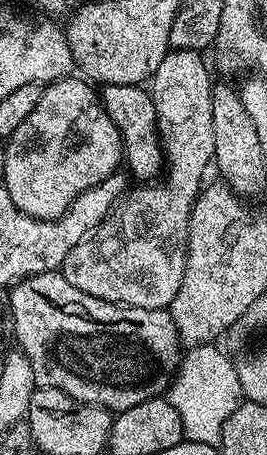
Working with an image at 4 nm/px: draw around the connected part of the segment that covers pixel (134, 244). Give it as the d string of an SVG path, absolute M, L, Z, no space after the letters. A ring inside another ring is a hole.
M175 48L165 55L163 62L159 62L159 70L155 70L151 81L151 95L155 102L157 133L161 136L161 149L165 152L163 179L133 186L137 188L130 187L117 201L111 214L107 214L105 221L93 229L93 235L79 242L79 246L75 246L75 250L71 250L61 263L61 275L71 282L71 286L83 290L83 294L91 294L91 298L121 304L124 308L168 309L175 294L179 294L185 273L191 210L206 183L205 171L214 163L215 134L211 126L214 81L209 80L205 58L202 53Z

